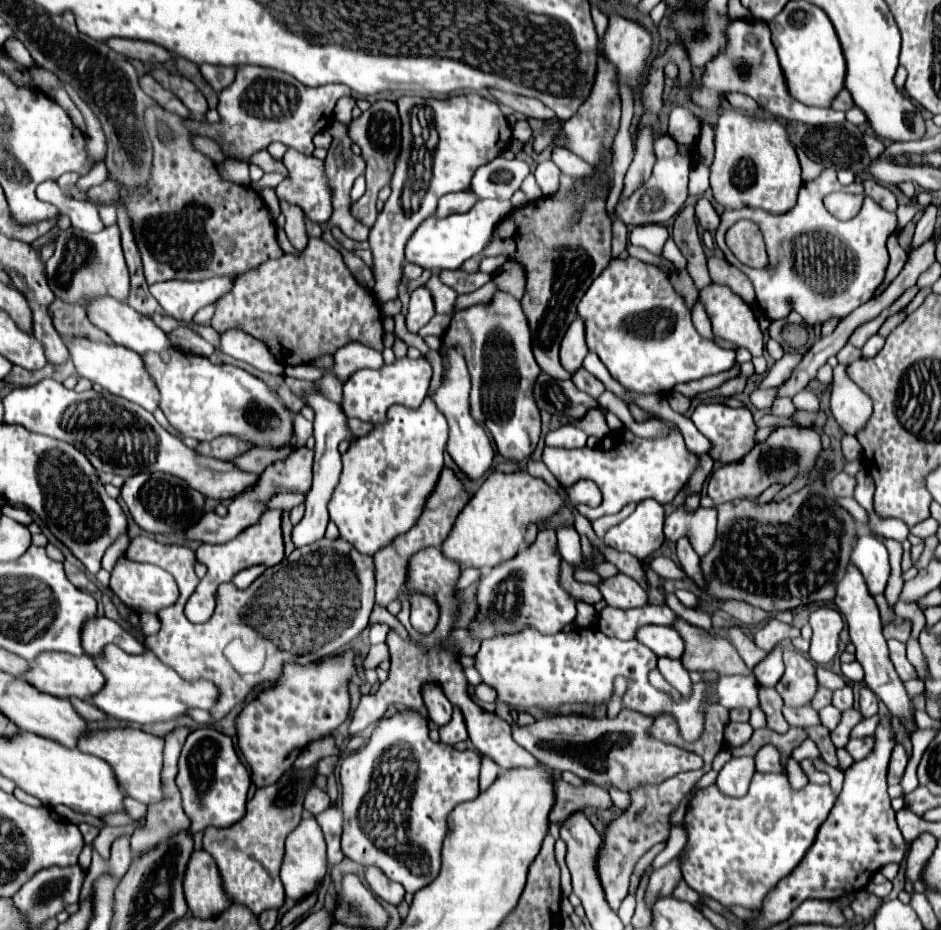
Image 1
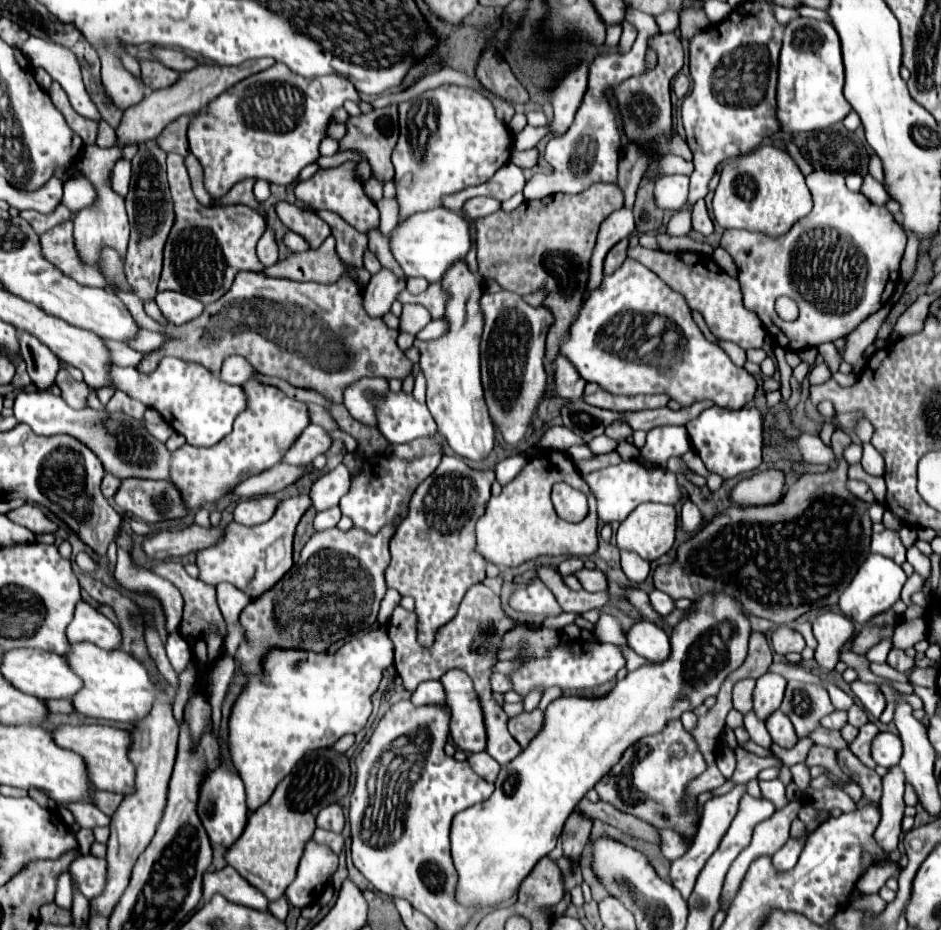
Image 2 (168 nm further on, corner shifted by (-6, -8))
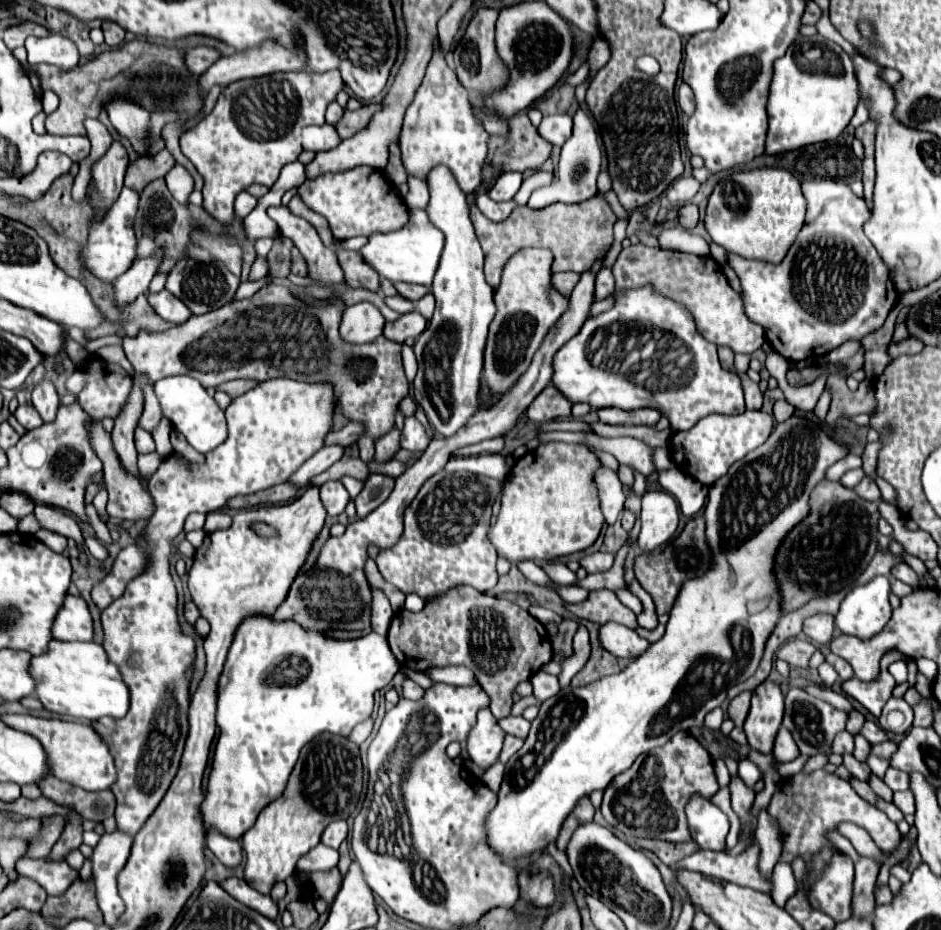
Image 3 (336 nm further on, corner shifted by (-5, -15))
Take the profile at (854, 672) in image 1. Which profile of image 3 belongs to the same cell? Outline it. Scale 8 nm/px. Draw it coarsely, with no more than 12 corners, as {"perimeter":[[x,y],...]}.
{"perimeter":[[829,654],[827,662],[837,670],[841,680],[853,678],[849,662]]}

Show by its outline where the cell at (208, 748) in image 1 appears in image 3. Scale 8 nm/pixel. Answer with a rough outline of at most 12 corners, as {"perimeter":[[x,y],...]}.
{"perimeter":[[217,832],[207,838],[207,848],[227,868],[241,864],[241,846]]}

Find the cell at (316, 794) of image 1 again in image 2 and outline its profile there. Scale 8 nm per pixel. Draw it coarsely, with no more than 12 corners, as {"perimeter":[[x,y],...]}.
{"perimeter":[[338,803],[326,805],[316,825],[340,833],[344,813]]}

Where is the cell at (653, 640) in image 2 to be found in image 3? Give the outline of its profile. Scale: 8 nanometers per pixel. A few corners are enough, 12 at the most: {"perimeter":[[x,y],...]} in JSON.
{"perimeter":[[617,622],[599,626],[599,642],[617,658],[637,658],[649,642]]}

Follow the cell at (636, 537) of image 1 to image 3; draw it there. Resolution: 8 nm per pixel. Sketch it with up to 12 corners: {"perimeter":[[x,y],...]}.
{"perimeter":[[663,490],[643,496],[639,546],[669,542],[679,524],[677,500]]}

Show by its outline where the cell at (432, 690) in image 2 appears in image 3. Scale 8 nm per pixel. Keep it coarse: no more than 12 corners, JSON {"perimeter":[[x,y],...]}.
{"perimeter":[[411,678],[403,680],[403,698],[419,700],[425,690]]}

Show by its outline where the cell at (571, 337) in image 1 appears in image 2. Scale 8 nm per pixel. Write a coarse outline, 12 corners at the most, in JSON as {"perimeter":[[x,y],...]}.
{"perimeter":[[564,355],[558,357],[548,395],[582,397],[586,381]]}

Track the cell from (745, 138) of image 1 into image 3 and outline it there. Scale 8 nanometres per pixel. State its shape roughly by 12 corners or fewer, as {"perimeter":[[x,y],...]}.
{"perimeter":[[787,170],[735,172],[705,228],[731,254],[779,264],[803,228]]}

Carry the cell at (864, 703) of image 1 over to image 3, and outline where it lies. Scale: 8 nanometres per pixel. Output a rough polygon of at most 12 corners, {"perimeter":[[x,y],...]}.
{"perimeter":[[881,670],[873,682],[849,678],[845,694],[877,718],[891,698],[895,680]]}

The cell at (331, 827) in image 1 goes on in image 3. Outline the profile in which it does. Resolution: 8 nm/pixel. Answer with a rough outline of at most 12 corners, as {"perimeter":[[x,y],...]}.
{"perimeter":[[315,846],[299,858],[299,872],[331,870],[339,862],[339,852]]}

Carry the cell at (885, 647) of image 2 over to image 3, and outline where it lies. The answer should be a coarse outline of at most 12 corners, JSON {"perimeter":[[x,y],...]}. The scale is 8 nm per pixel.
{"perimeter":[[891,698],[879,724],[893,734],[905,734],[913,710],[905,700]]}

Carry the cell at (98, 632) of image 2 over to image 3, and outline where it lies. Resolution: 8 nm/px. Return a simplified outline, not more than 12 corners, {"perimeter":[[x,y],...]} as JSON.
{"perimeter":[[65,594],[53,620],[55,640],[91,640],[93,624],[81,596]]}

